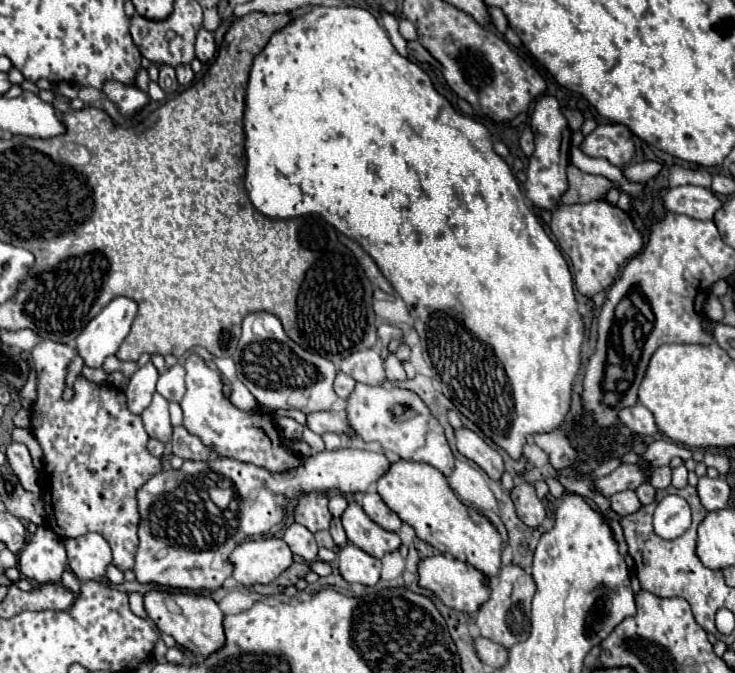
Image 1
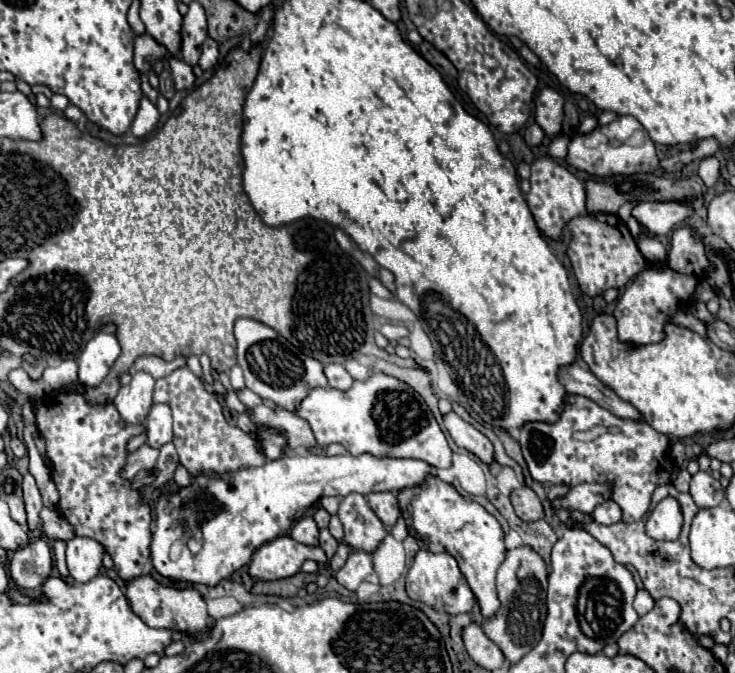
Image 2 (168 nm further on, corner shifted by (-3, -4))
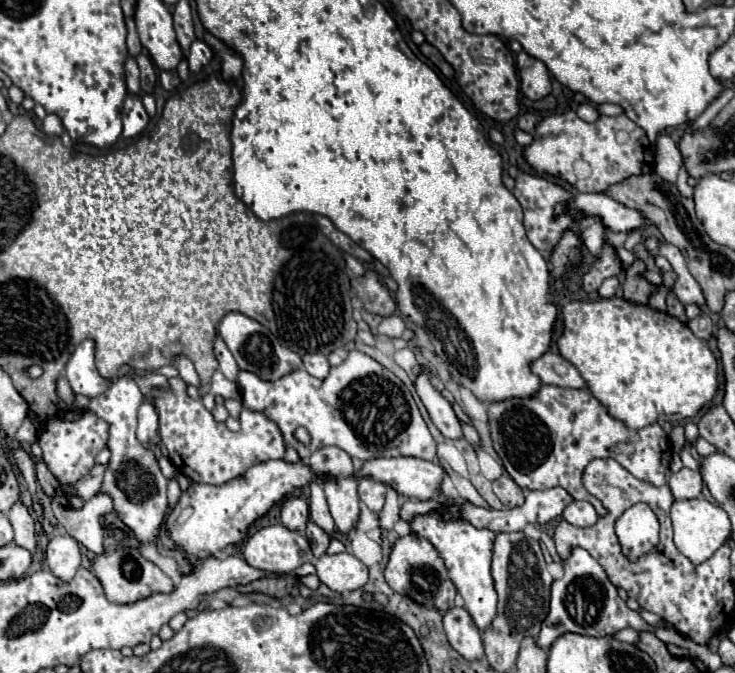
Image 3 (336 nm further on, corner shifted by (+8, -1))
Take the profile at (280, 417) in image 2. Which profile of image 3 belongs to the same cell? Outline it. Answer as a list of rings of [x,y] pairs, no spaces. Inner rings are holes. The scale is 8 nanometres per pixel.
[[[181,378],[169,380],[169,390],[155,390],[155,406],[159,410],[159,436],[161,444],[167,448],[173,466],[193,482],[221,486],[229,480],[245,474],[251,466],[283,458],[285,442],[283,436],[267,416],[243,408],[241,430],[231,432],[223,422],[215,422],[211,412],[193,400],[185,392],[187,384]]]

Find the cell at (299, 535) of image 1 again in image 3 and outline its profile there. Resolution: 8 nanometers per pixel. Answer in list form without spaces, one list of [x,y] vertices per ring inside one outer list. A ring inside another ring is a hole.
[[[299,496],[285,498],[281,504],[281,520],[289,530],[295,530],[295,528],[303,530],[309,520],[309,504],[305,502],[305,498],[299,498]]]

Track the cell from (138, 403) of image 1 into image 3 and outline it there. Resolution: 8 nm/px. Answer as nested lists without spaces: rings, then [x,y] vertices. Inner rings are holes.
[[[121,376],[113,382],[113,388],[109,388],[109,392],[103,392],[101,396],[93,398],[87,410],[109,424],[107,448],[111,452],[111,458],[107,462],[99,494],[107,494],[113,500],[113,510],[117,512],[119,520],[127,526],[127,530],[135,534],[141,544],[151,544],[157,542],[163,520],[169,512],[167,478],[161,474],[155,454],[149,448],[143,448],[143,444],[135,438],[137,408],[141,406],[141,402],[143,394],[133,382],[133,378]]]

